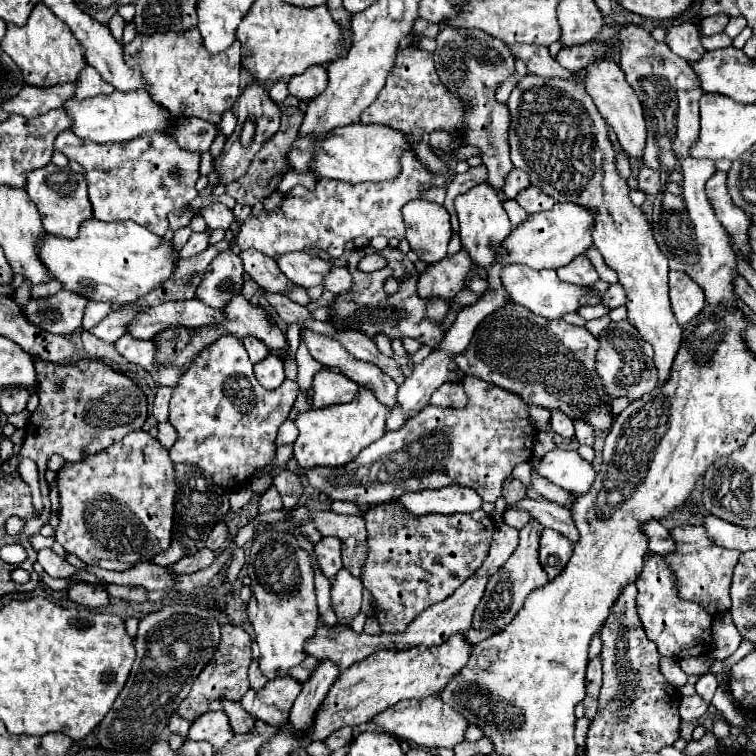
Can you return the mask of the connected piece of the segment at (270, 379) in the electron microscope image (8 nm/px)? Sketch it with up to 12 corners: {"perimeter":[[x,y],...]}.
{"perimeter":[[275,354],[255,364],[263,388],[277,388],[285,380],[283,360]]}

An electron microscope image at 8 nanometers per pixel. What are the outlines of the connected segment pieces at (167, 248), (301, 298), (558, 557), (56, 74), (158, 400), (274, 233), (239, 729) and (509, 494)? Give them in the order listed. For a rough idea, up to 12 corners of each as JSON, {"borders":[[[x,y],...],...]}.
{"borders":[[[137,222],[45,234],[39,254],[63,288],[135,302],[175,274],[171,240]],[[293,286],[285,292],[295,302],[307,306],[311,298],[305,288]],[[543,528],[539,562],[553,580],[567,566],[573,544]],[[37,2],[1,50],[31,86],[77,80],[87,66],[69,26]],[[159,388],[153,400],[153,418],[167,422],[169,418],[169,388]],[[403,154],[389,182],[297,186],[249,216],[241,250],[273,258],[357,236],[403,238],[401,208],[433,174]],[[221,700],[235,734],[249,734],[255,720],[237,702]],[[507,478],[503,498],[507,506],[521,502],[527,488],[521,480]]]}

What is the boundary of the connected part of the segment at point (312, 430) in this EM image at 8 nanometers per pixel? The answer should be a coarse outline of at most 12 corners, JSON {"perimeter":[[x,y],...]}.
{"perimeter":[[385,406],[301,412],[293,444],[303,470],[345,466],[387,432]]}

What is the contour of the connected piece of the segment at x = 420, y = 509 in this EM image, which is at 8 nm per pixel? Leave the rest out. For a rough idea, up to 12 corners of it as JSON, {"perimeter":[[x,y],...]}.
{"perimeter":[[445,486],[403,494],[407,512],[457,514],[481,508],[467,486]]}

